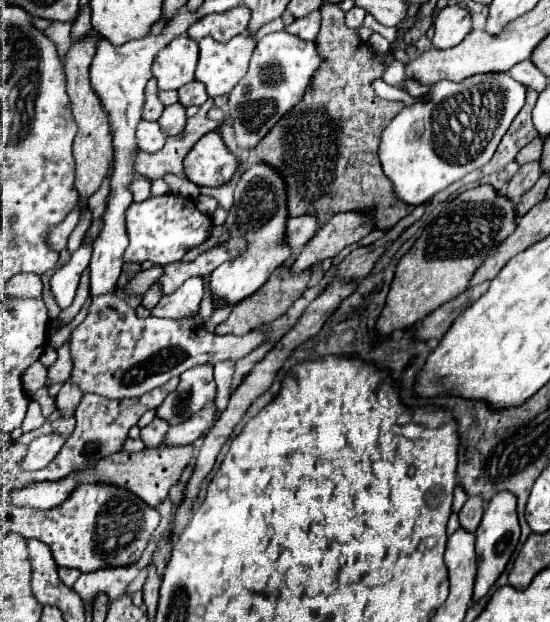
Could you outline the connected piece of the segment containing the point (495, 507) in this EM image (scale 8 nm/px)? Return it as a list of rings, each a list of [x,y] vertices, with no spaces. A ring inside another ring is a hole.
[[[497,493],[485,513],[483,513],[483,521],[477,527],[477,543],[475,543],[475,551],[477,551],[477,581],[475,581],[475,593],[473,599],[481,599],[489,587],[497,581],[497,577],[503,573],[505,565],[509,563],[515,547],[519,543],[519,521],[517,521],[517,497],[513,497],[513,493]]]

